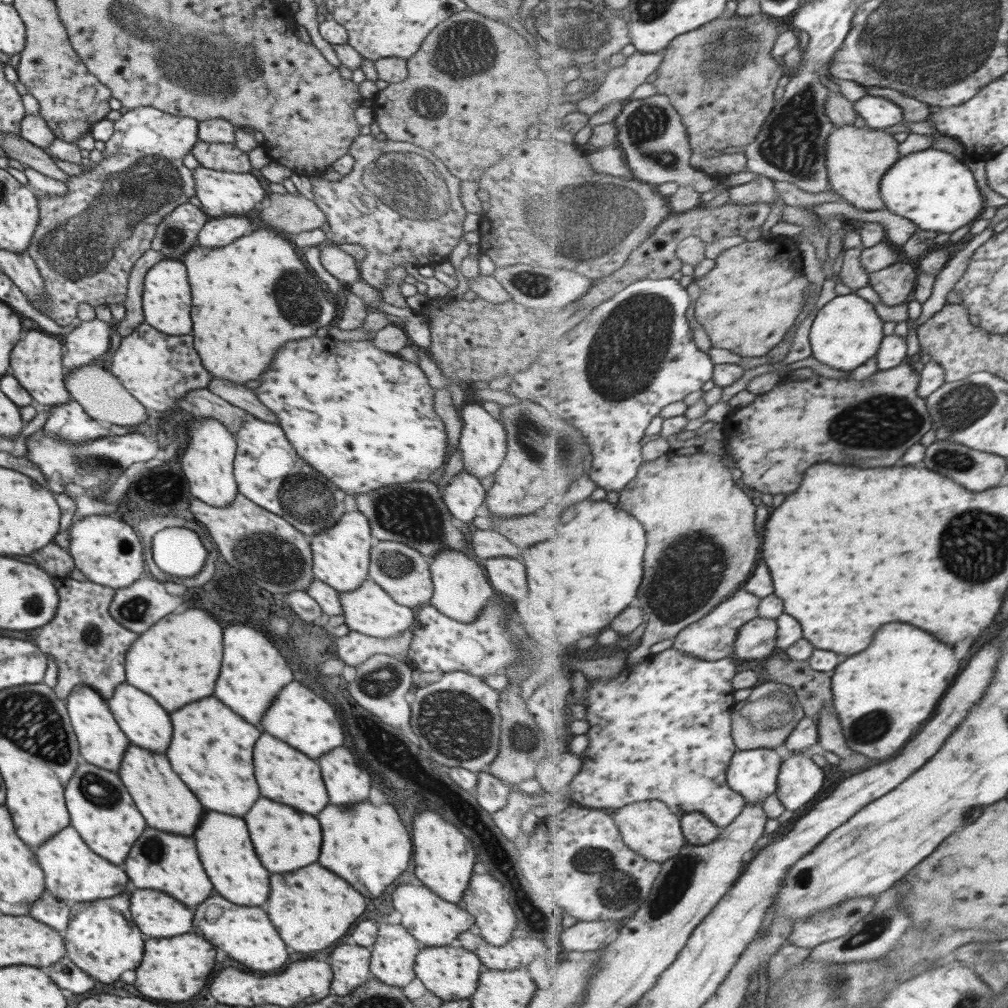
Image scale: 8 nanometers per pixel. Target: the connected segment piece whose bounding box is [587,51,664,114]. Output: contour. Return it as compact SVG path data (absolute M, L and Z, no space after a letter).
M636 51L626 59L624 65L608 71L603 84L587 100L593 101L596 114L615 100L626 103L633 96L633 90L647 82L651 74L658 72L663 62L663 52L649 54Z

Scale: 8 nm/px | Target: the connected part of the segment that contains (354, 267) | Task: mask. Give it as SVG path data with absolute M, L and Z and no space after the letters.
M327 245L320 250L319 260L321 266L340 283L351 283L360 280L358 262L344 250Z

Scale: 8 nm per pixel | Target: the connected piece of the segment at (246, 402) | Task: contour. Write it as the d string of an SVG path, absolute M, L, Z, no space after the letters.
M212 377L208 382L206 390L226 400L229 404L244 410L255 419L269 421L277 425L276 416L263 406L253 394L253 390L245 388L244 385L235 384L230 380Z

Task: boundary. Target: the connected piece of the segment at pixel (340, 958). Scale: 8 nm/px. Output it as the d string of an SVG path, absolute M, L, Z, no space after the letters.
M341 944L333 948L327 959L333 972L329 994L345 996L371 978L369 961L369 949L355 944Z

